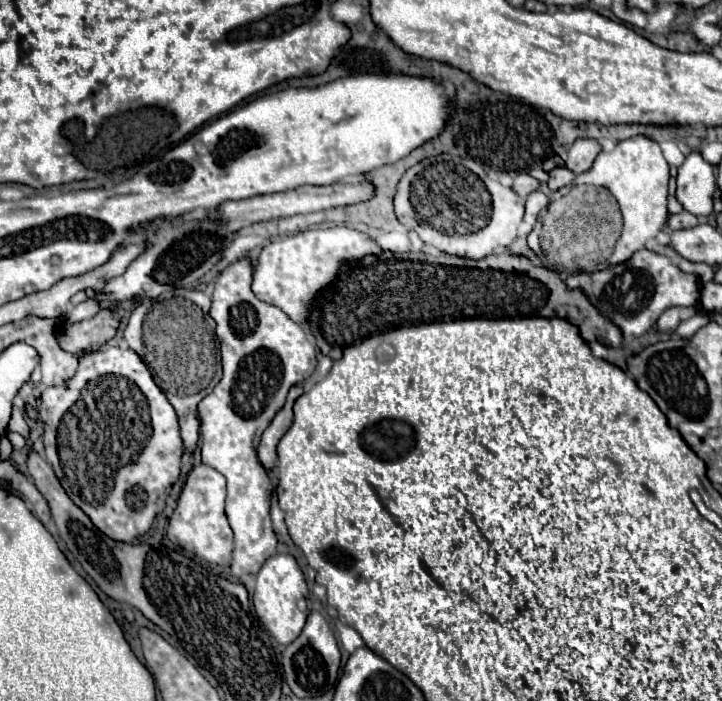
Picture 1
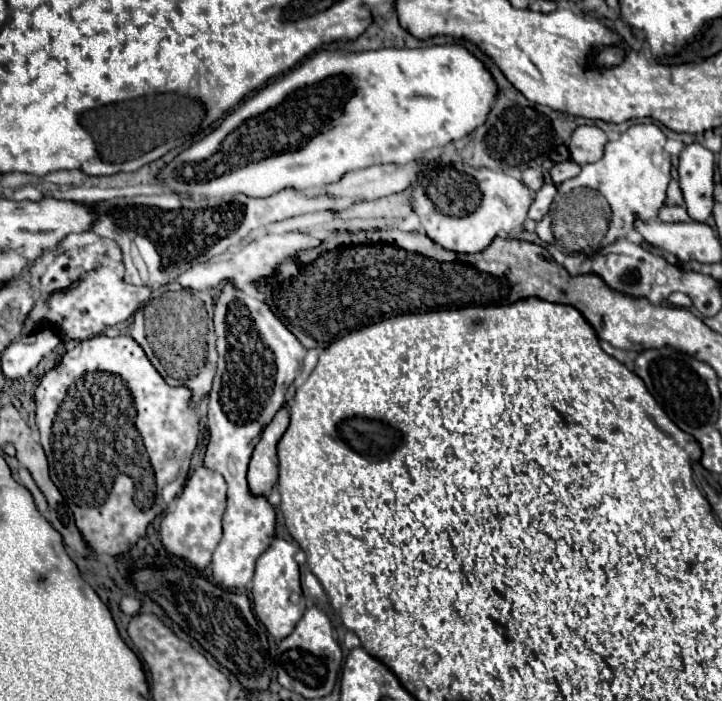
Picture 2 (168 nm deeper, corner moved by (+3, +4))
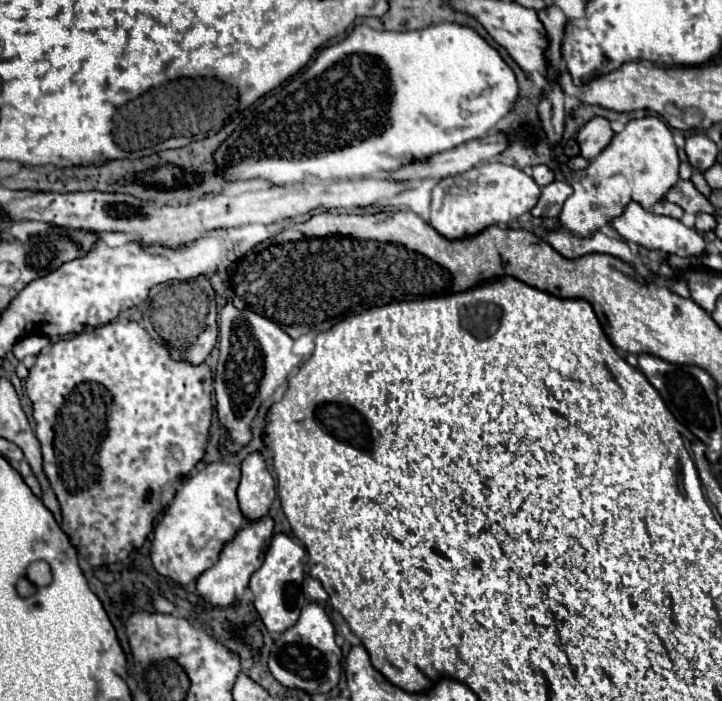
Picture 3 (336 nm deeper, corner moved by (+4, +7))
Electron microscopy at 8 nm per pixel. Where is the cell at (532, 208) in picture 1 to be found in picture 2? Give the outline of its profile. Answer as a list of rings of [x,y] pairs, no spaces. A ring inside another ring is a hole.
[[[545,183],[545,185],[535,193],[535,199],[533,199],[531,209],[529,209],[529,219],[541,221],[541,219],[547,215],[555,193],[557,193],[557,187],[555,187],[553,183]]]

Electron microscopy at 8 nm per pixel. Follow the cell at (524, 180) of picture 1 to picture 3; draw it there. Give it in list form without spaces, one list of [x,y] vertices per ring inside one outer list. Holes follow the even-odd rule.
[[[540,164],[540,166],[534,166],[532,168],[532,178],[542,188],[542,186],[546,186],[546,184],[550,184],[554,180],[554,172],[548,166],[542,166]]]

